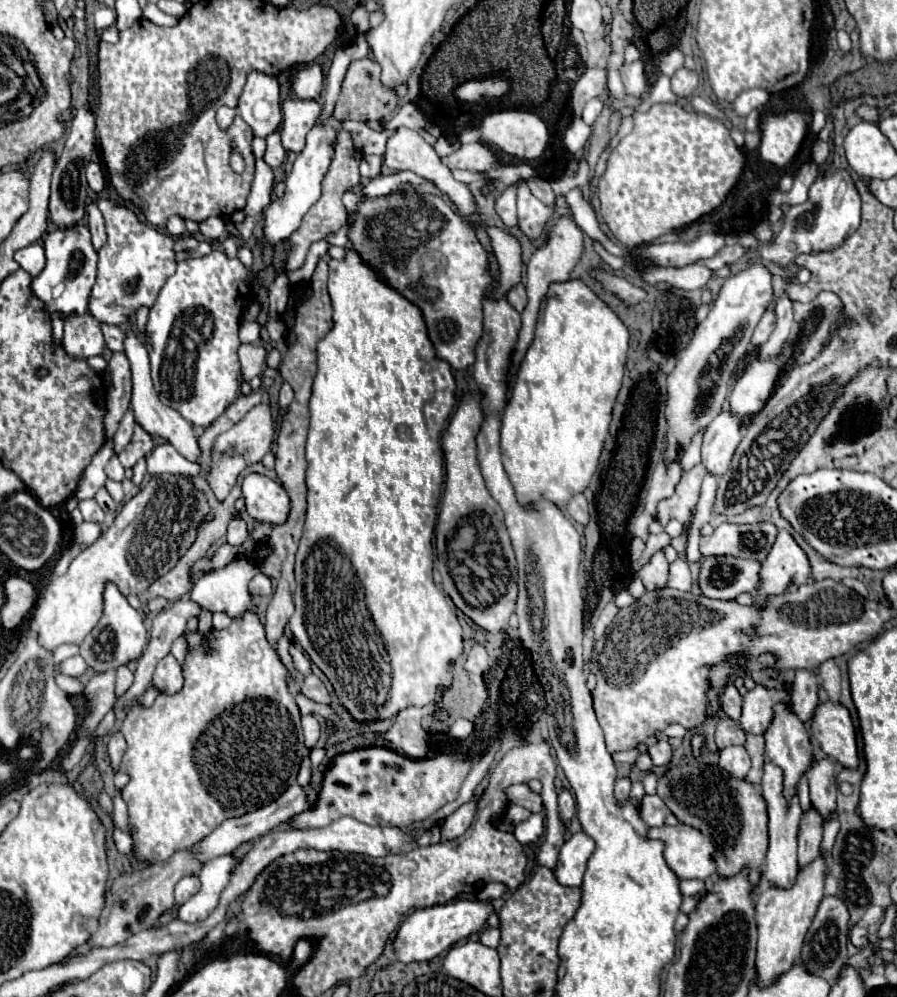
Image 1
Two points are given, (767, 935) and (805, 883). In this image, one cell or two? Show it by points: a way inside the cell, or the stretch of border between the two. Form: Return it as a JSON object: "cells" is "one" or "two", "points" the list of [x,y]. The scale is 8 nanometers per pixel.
{"cells":"one","points":[[767,936],[784,935]]}

